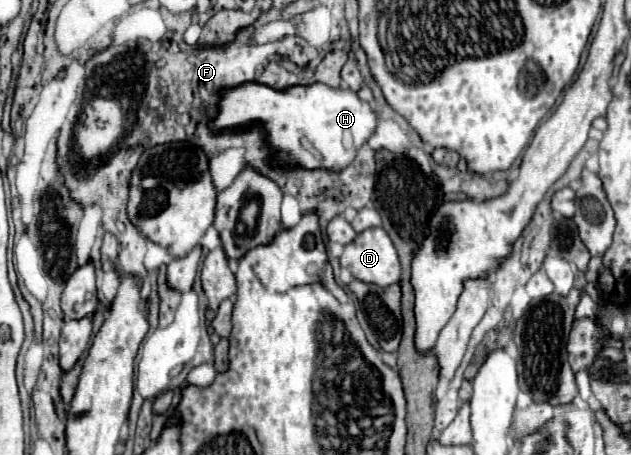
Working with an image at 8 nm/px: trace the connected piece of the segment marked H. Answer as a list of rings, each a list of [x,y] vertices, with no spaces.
[[[243,84],[221,92],[219,114],[211,128],[245,126],[261,122],[273,150],[273,164],[343,170],[355,158],[355,152],[369,140],[377,128],[377,112],[369,102],[359,100],[353,90],[329,88],[325,84],[293,86],[285,92],[271,90],[263,84]]]

